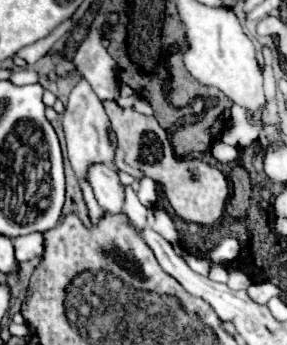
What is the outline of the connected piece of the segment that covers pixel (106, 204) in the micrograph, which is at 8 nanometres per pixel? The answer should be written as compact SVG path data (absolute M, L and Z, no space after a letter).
M90 164L88 166L88 182L94 190L96 202L108 212L122 212L124 190L118 180L118 172L108 168L106 164Z

